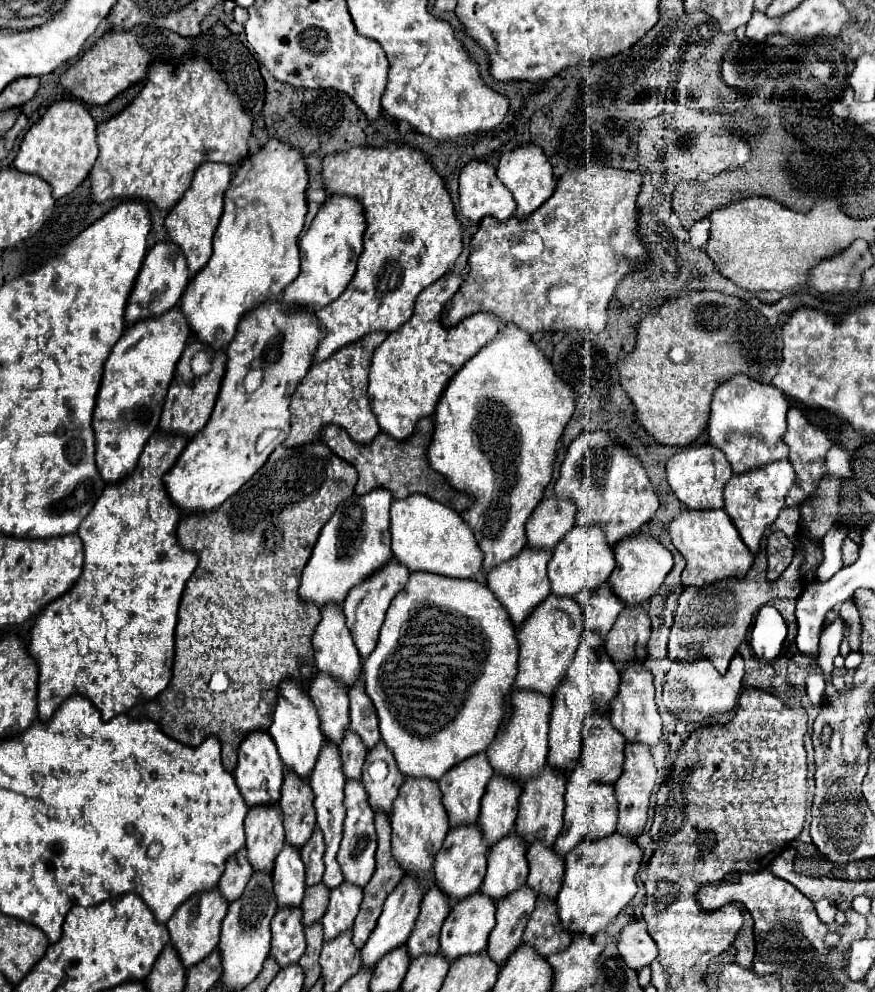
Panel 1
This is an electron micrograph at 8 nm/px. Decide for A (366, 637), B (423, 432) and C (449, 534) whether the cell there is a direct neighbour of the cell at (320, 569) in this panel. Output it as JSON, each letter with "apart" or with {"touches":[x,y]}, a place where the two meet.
{"A":{"touches":[365,579]},"B":{"touches":[375,489]},"C":{"touches":[389,529]}}

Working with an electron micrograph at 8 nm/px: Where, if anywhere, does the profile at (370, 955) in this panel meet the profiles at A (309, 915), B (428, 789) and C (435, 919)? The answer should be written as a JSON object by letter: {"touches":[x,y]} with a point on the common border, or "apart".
{"A":"apart","B":{"touches":[416,882]},"C":{"touches":[415,920]}}

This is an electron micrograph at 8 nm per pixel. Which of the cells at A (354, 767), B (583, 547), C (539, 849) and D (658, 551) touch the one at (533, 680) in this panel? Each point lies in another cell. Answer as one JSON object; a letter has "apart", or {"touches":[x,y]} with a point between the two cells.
{"A":"apart","B":{"touches":[563,596]},"C":"apart","D":"apart"}

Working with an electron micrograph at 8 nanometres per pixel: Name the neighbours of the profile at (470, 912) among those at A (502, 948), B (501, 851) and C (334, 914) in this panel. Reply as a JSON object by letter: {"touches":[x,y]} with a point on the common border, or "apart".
{"A":{"touches":[493,927]},"B":{"touches":[486,896]},"C":"apart"}

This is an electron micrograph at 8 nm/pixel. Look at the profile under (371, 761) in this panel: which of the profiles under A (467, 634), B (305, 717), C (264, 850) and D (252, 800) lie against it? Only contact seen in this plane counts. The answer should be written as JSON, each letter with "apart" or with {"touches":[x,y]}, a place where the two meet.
{"A":{"touches":[393,758]},"B":"apart","C":"apart","D":"apart"}

